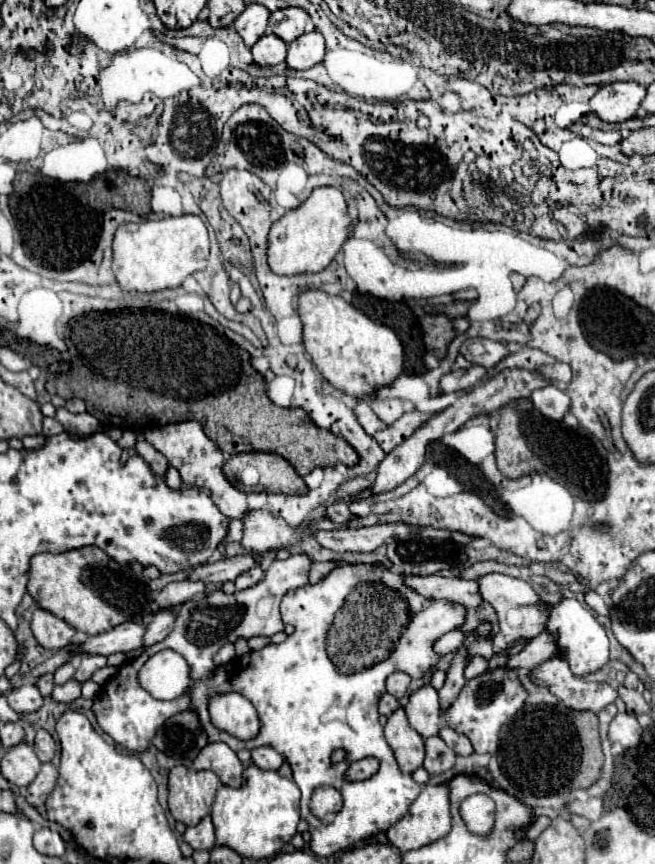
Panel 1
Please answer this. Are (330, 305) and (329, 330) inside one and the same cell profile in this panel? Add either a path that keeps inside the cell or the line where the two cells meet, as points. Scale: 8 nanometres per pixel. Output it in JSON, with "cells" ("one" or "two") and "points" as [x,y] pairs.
{"cells":"one","points":[[332,318]]}

